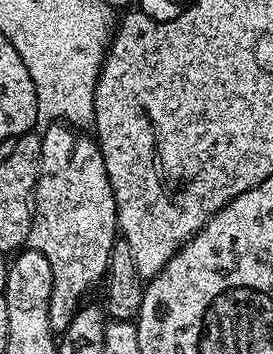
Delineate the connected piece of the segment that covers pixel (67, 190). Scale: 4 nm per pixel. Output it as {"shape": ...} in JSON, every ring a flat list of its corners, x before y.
{"shape":[[51,125,42,132,43,148,39,162,39,180,35,186,35,209,31,217,31,231,27,235,30,250,39,251,49,261,53,271,53,289,49,297,49,321,51,330,62,333,67,330,71,318,84,302,83,294,108,274,112,247,117,240,117,216,115,194,105,169,103,153,94,138,86,139,83,133,67,125]]}

